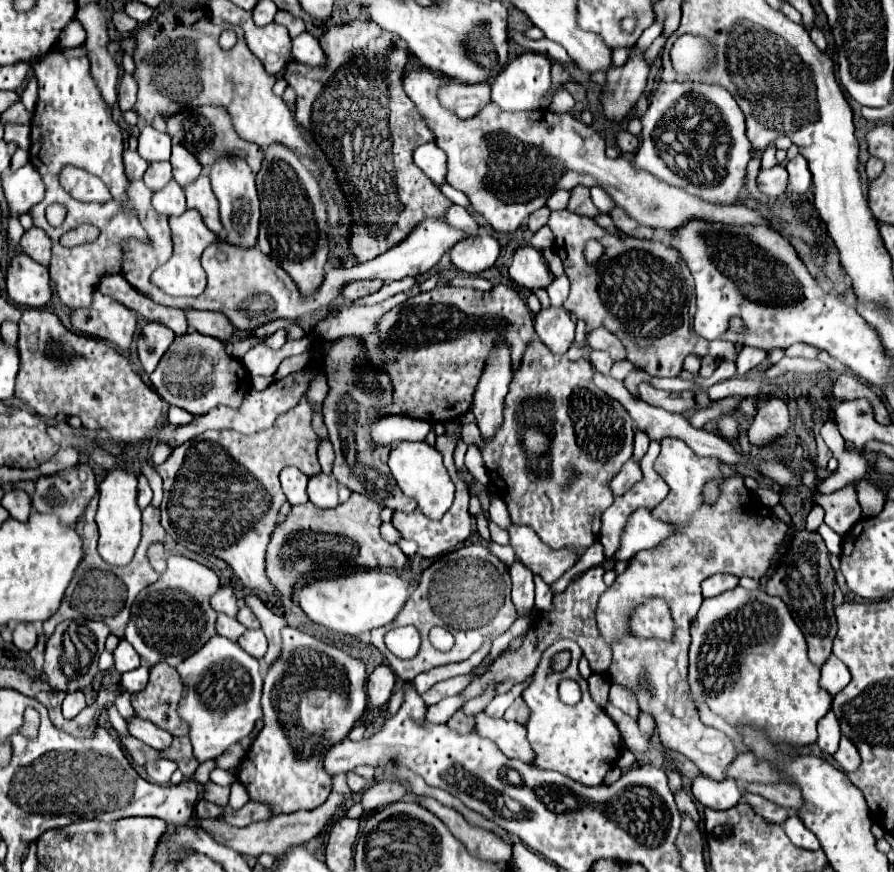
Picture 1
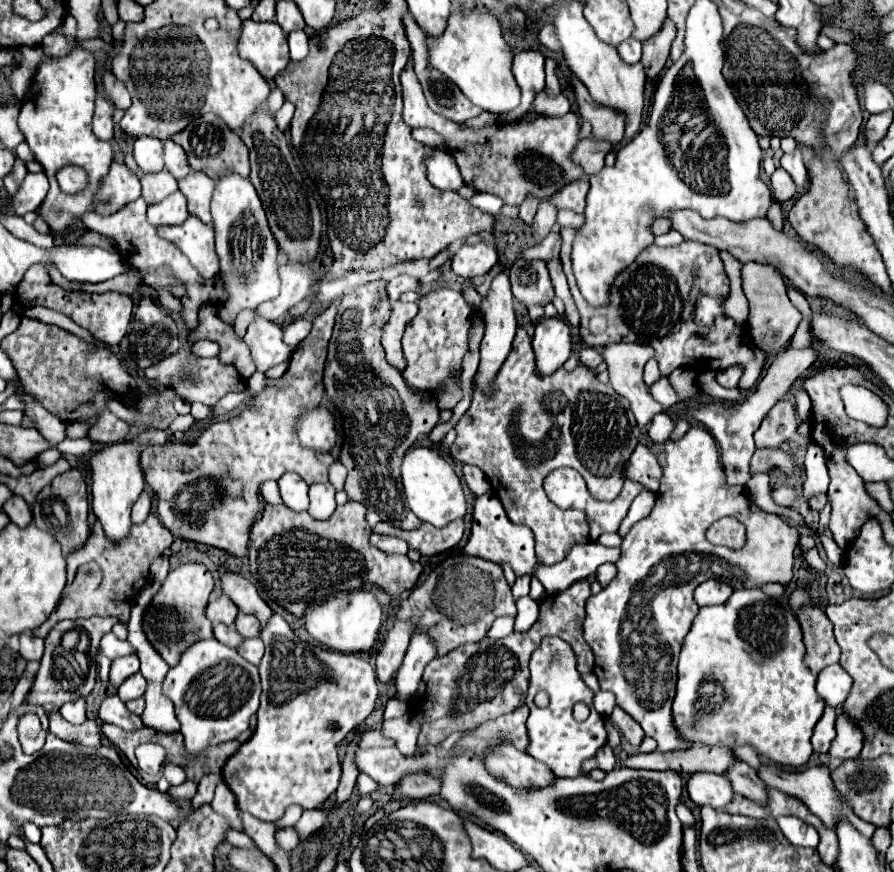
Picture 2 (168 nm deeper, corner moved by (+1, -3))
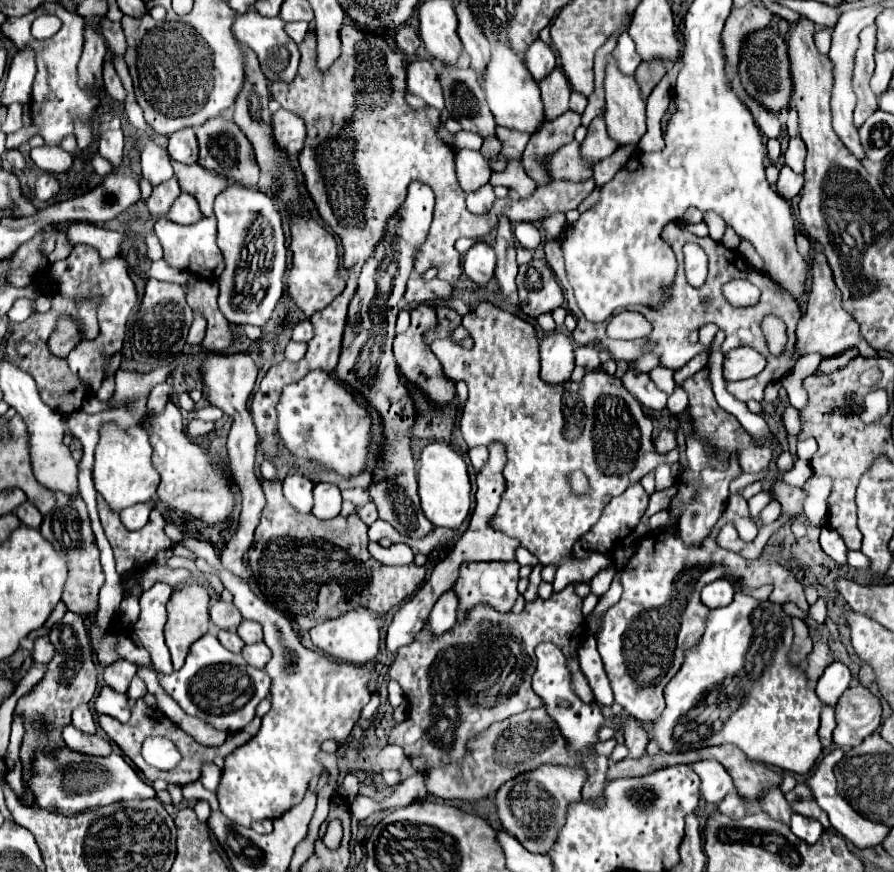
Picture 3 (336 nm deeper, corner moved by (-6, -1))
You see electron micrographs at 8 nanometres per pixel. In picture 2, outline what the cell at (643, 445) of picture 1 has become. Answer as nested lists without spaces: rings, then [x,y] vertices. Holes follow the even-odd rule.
[[[619,342],[619,344],[605,346],[601,350],[601,354],[609,366],[609,380],[611,380],[613,390],[631,402],[631,410],[637,418],[639,428],[645,428],[651,422],[651,418],[663,410],[663,406],[649,394],[649,386],[643,382],[643,366],[649,358],[653,358],[655,350],[647,344],[623,344],[623,342]]]

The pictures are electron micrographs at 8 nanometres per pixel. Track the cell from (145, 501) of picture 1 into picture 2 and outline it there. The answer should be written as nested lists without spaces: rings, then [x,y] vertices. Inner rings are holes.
[[[143,490],[143,494],[139,496],[139,500],[133,506],[131,522],[133,524],[141,524],[149,516],[149,508],[151,508],[151,492],[149,490]]]

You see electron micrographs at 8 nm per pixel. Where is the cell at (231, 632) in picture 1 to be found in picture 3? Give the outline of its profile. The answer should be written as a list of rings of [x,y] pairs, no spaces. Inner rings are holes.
[[[220,630],[218,632],[218,640],[222,642],[224,648],[228,648],[230,652],[240,652],[244,648],[242,638],[234,632],[234,630]]]

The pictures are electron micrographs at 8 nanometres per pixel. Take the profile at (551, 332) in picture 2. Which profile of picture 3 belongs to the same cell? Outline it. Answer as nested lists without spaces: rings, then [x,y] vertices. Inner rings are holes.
[[[562,330],[546,334],[540,342],[540,378],[548,384],[560,384],[570,380],[574,370],[574,346],[572,336]]]

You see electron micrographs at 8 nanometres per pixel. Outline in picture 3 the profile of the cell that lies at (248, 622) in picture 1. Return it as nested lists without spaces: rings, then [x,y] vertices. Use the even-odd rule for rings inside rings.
[[[242,620],[242,624],[238,626],[238,634],[246,644],[262,642],[262,626],[254,620]]]

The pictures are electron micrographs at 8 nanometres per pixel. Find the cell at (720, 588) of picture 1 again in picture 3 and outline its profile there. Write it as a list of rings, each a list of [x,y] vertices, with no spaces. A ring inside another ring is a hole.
[[[714,580],[702,588],[702,602],[708,608],[728,606],[734,598],[734,588],[728,580]]]

